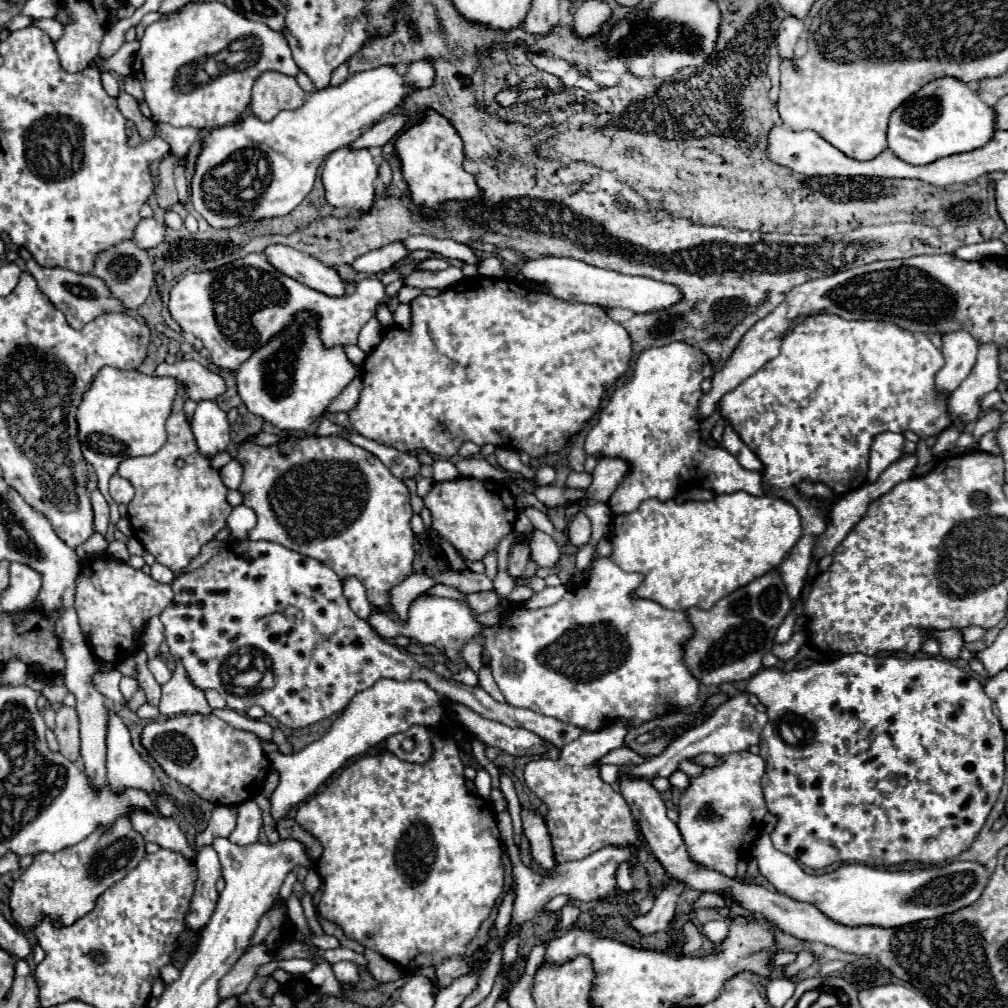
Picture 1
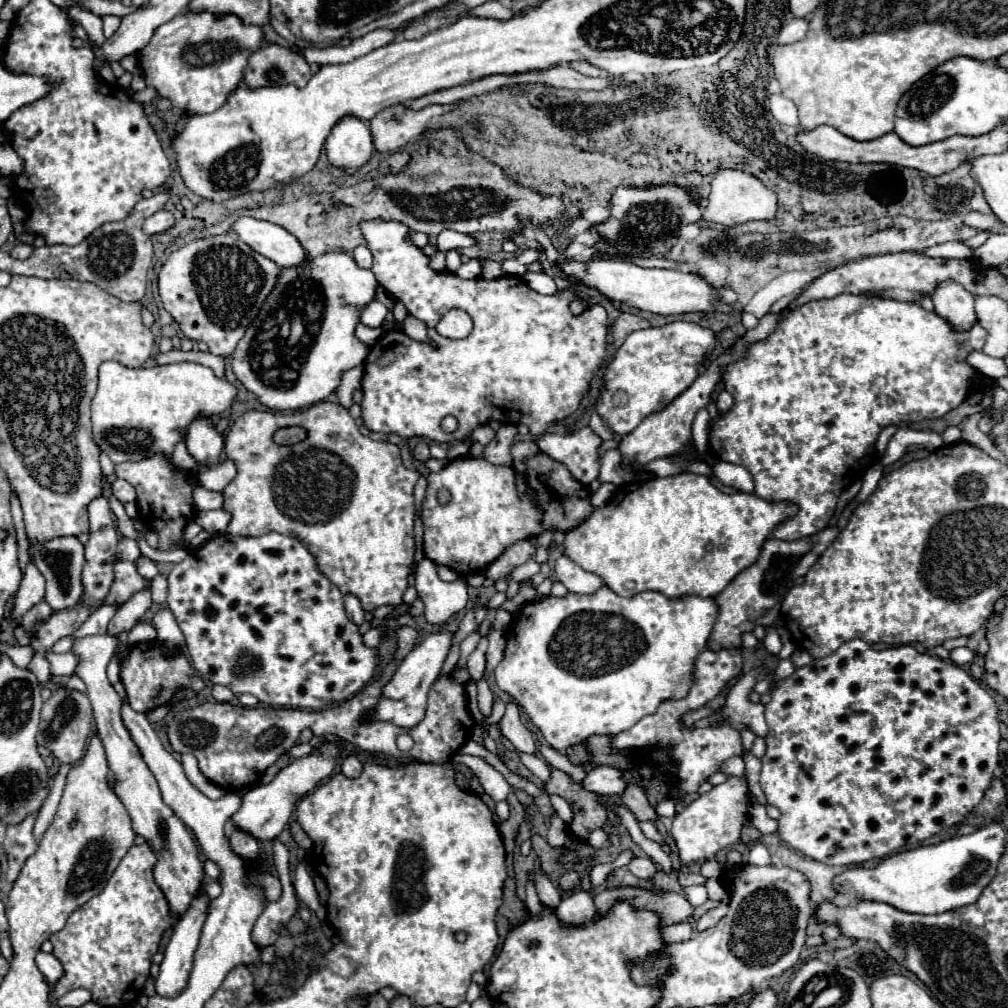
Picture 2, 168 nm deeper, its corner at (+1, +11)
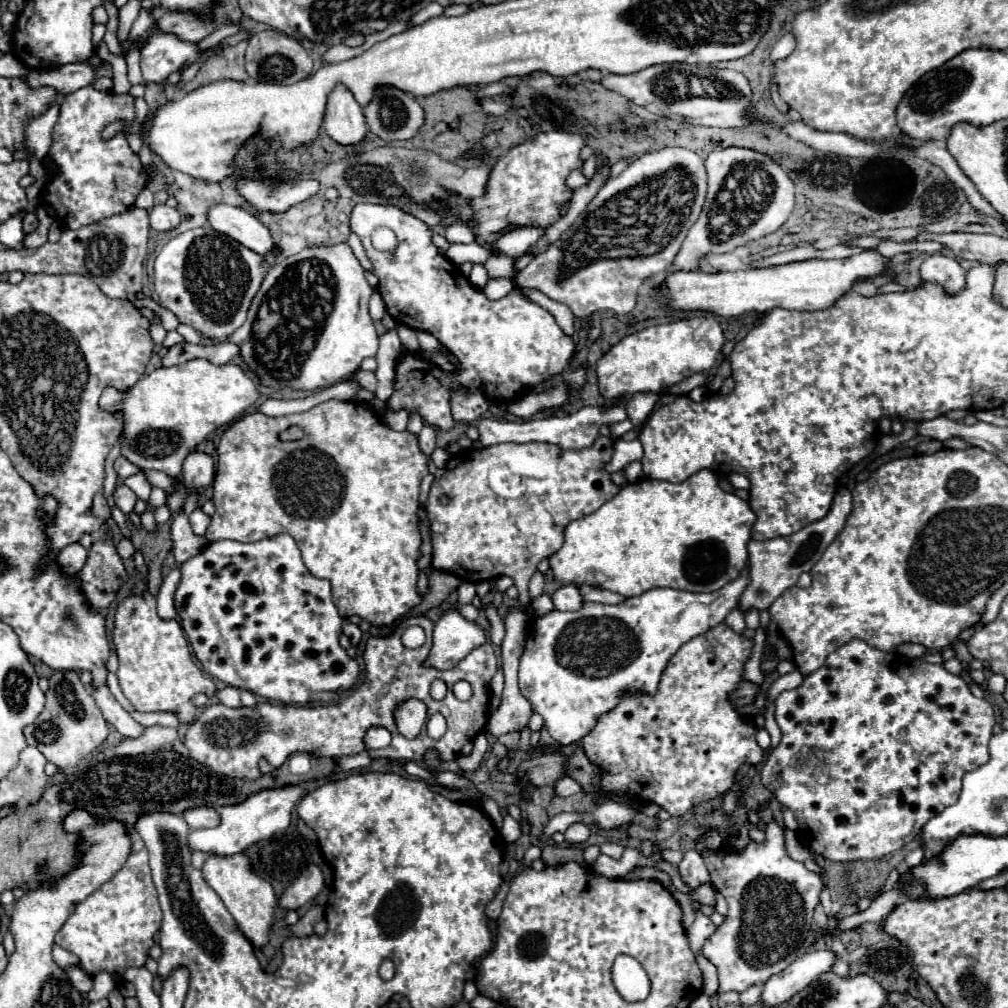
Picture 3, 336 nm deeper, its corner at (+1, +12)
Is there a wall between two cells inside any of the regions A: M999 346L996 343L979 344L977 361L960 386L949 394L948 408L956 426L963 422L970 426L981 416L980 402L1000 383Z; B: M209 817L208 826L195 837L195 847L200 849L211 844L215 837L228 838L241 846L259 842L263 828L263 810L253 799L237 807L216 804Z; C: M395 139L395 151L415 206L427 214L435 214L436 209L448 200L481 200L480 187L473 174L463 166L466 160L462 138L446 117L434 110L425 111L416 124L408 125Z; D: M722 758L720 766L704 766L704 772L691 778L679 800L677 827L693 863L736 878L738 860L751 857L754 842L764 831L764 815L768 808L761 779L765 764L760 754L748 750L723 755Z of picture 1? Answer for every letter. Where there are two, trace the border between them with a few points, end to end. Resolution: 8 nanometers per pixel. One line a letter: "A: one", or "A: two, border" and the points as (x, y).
A: one
B: two, border (237, 807), (235, 827), (228, 837)
C: one
D: one

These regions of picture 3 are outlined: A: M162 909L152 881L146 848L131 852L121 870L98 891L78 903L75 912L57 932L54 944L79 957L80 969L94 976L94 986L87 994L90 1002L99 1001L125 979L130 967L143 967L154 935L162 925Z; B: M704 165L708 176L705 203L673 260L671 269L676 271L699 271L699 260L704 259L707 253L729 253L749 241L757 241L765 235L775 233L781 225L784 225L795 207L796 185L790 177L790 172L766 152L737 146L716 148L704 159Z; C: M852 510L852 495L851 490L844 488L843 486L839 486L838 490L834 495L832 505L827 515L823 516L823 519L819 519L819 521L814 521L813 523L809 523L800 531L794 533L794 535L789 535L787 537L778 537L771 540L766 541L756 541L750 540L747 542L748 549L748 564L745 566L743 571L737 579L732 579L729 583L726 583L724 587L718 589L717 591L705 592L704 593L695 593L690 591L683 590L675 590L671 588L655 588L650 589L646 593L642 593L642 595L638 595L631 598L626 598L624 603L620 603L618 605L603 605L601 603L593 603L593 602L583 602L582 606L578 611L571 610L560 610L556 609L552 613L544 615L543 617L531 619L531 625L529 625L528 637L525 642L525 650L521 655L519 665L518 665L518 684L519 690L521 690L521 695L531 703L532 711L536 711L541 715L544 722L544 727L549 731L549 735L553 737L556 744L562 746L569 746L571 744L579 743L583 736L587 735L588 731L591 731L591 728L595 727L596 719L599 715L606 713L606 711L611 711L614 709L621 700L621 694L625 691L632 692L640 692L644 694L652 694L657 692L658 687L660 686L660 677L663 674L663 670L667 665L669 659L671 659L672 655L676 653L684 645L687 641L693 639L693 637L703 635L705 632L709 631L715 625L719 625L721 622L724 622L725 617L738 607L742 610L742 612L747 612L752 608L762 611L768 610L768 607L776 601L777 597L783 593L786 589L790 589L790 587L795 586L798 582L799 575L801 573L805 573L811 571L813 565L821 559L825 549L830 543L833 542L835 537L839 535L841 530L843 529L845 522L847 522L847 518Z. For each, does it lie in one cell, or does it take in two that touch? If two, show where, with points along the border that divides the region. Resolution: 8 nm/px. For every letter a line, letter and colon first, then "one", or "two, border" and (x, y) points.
A: two, border (94, 976), (98, 972), (105, 971), (110, 975), (115, 984)
B: one
C: two, border (747, 566), (749, 567), (749, 581), (740, 595), (738, 606)

